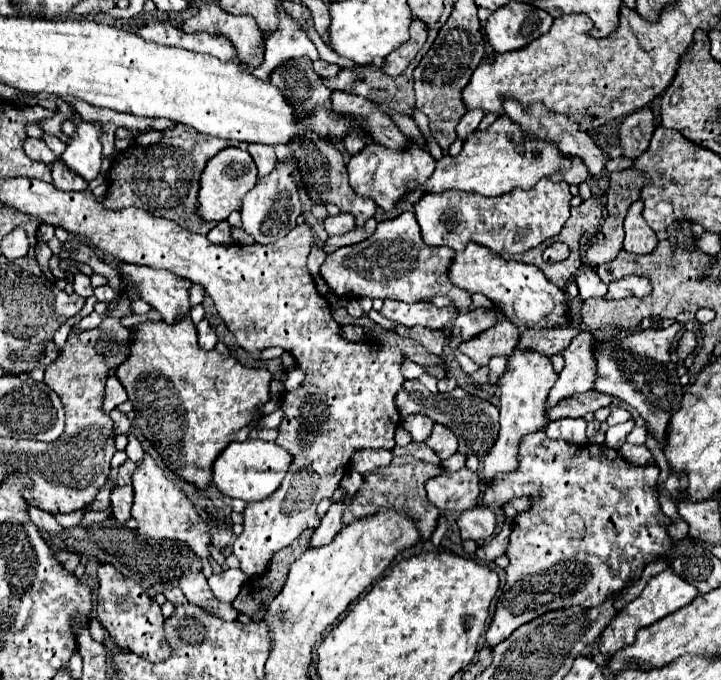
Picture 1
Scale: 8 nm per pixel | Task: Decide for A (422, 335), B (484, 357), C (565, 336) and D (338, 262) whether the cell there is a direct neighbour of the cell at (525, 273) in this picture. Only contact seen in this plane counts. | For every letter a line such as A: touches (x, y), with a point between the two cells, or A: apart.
A: apart
B: touches (512, 323)
C: touches (545, 328)
D: touches (452, 281)

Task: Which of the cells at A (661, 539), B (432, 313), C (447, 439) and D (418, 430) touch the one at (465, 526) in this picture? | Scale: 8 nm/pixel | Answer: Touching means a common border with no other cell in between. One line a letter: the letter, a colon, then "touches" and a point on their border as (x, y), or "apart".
A: touches (486, 505)
B: apart
C: apart
D: apart

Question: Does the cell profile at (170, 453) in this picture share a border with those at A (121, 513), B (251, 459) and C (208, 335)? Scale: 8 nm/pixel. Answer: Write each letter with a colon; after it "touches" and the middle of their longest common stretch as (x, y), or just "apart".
A: apart
B: touches (220, 453)
C: touches (199, 344)

